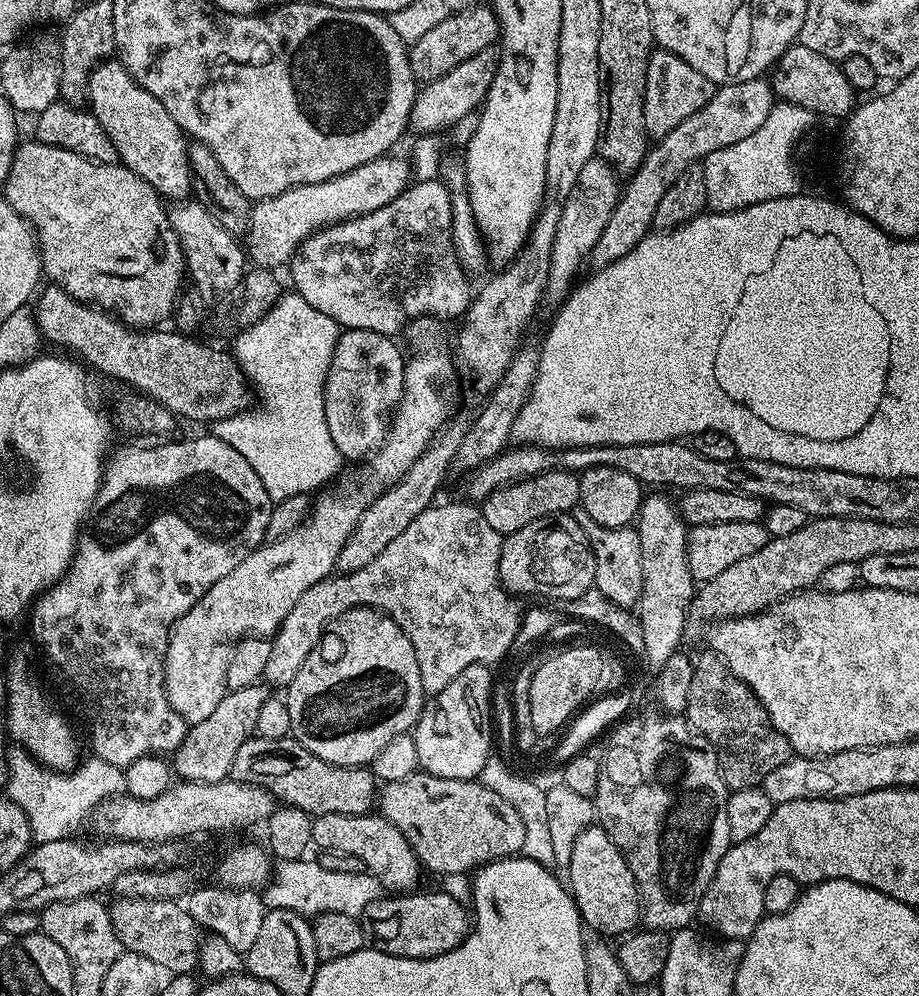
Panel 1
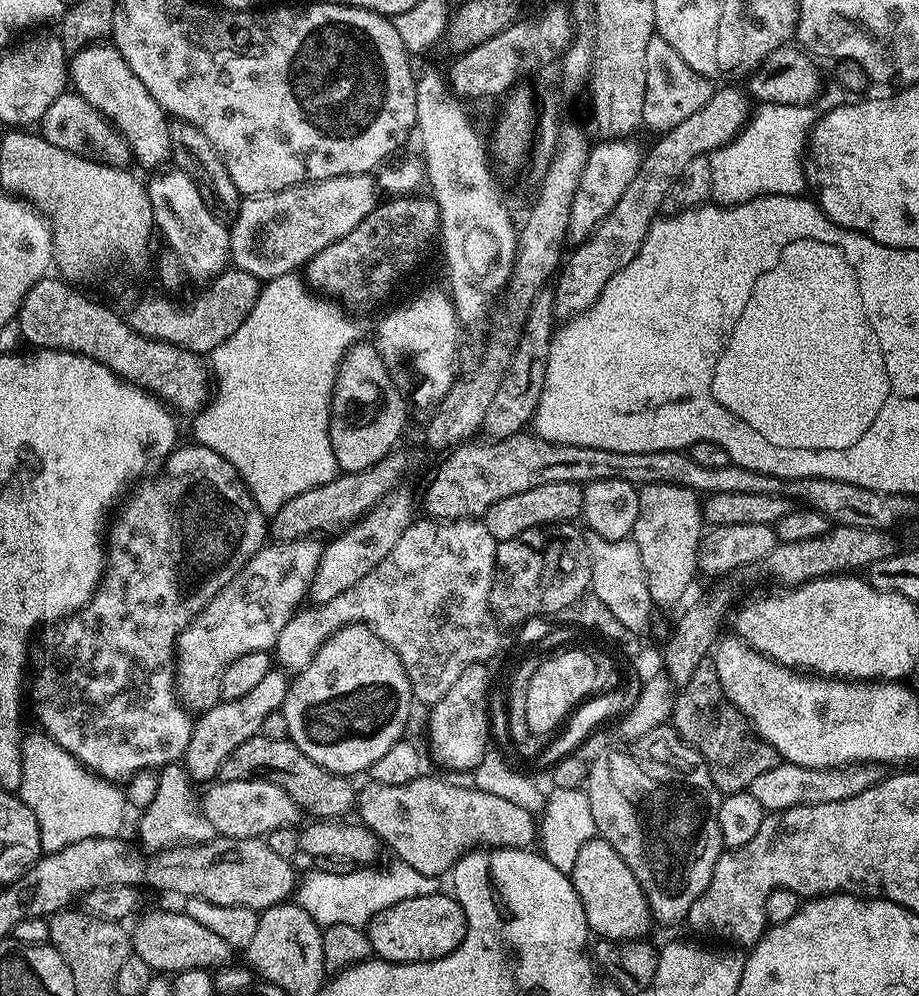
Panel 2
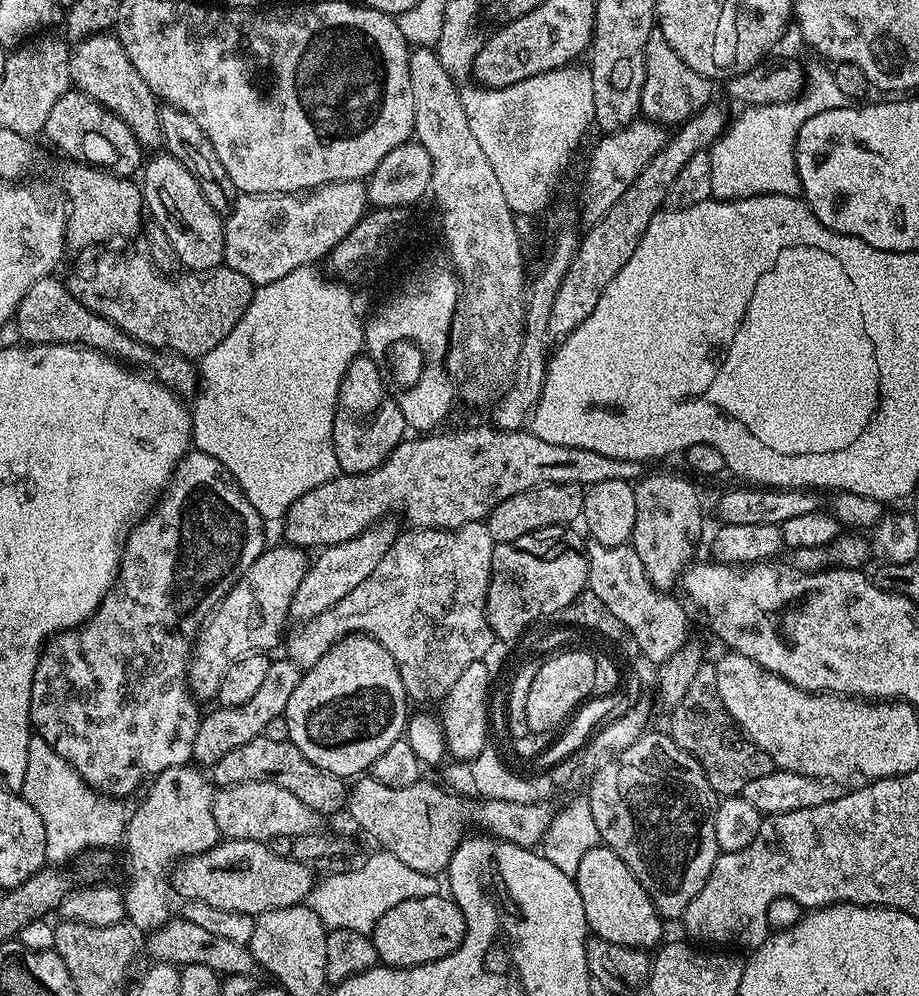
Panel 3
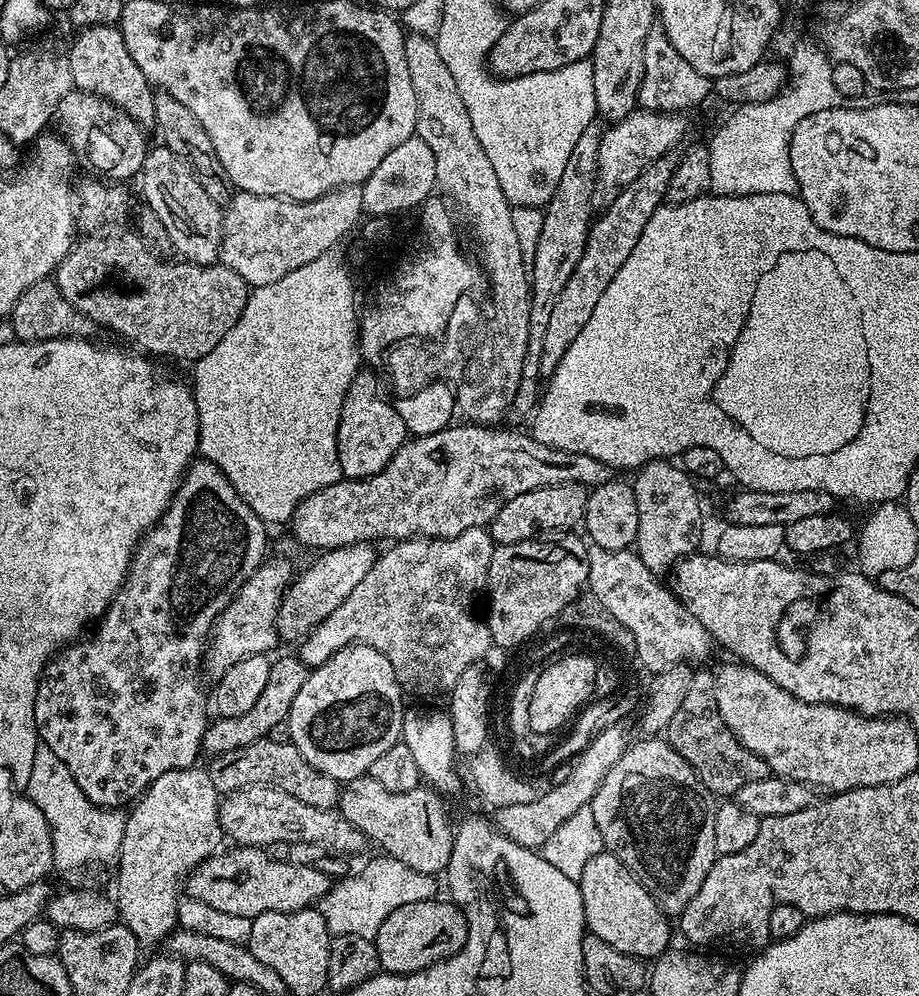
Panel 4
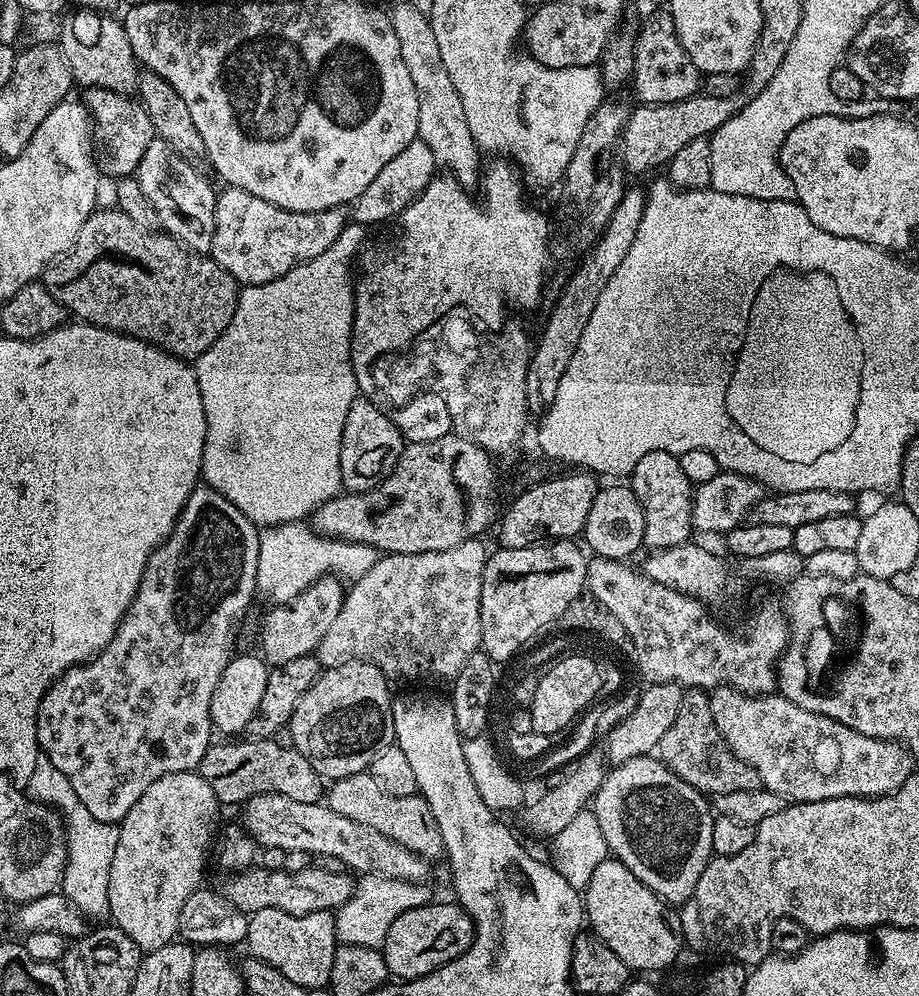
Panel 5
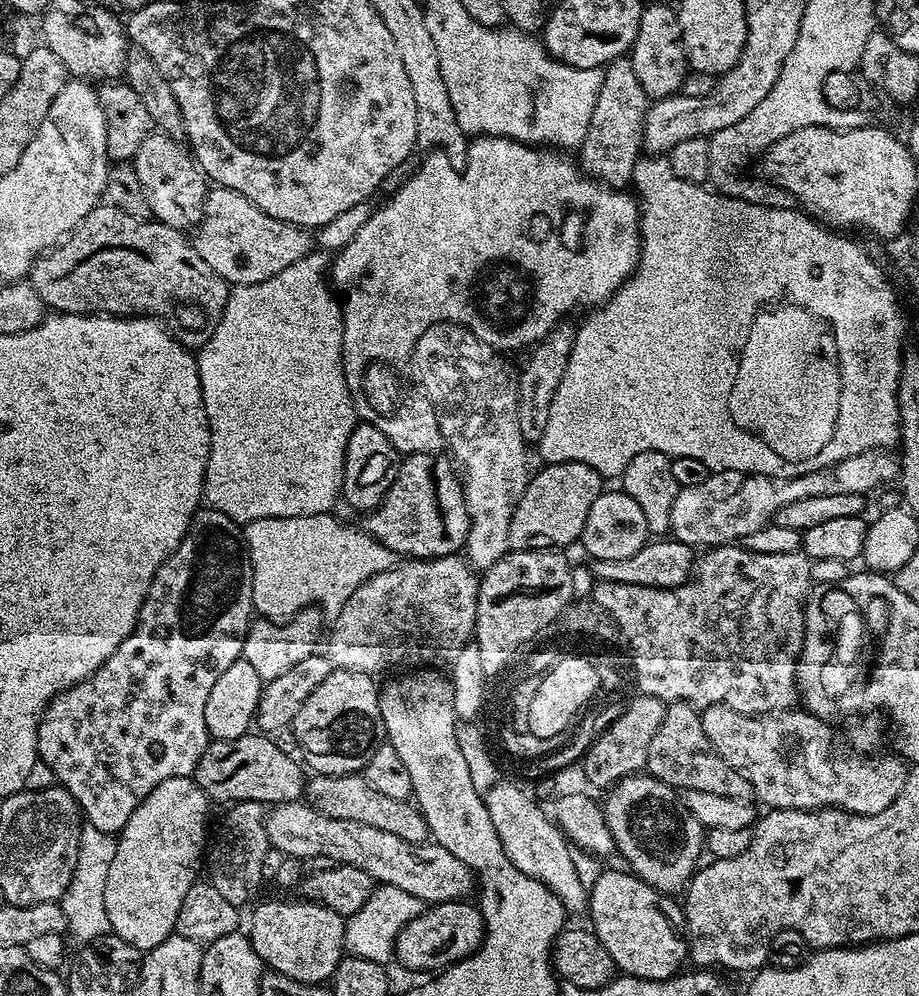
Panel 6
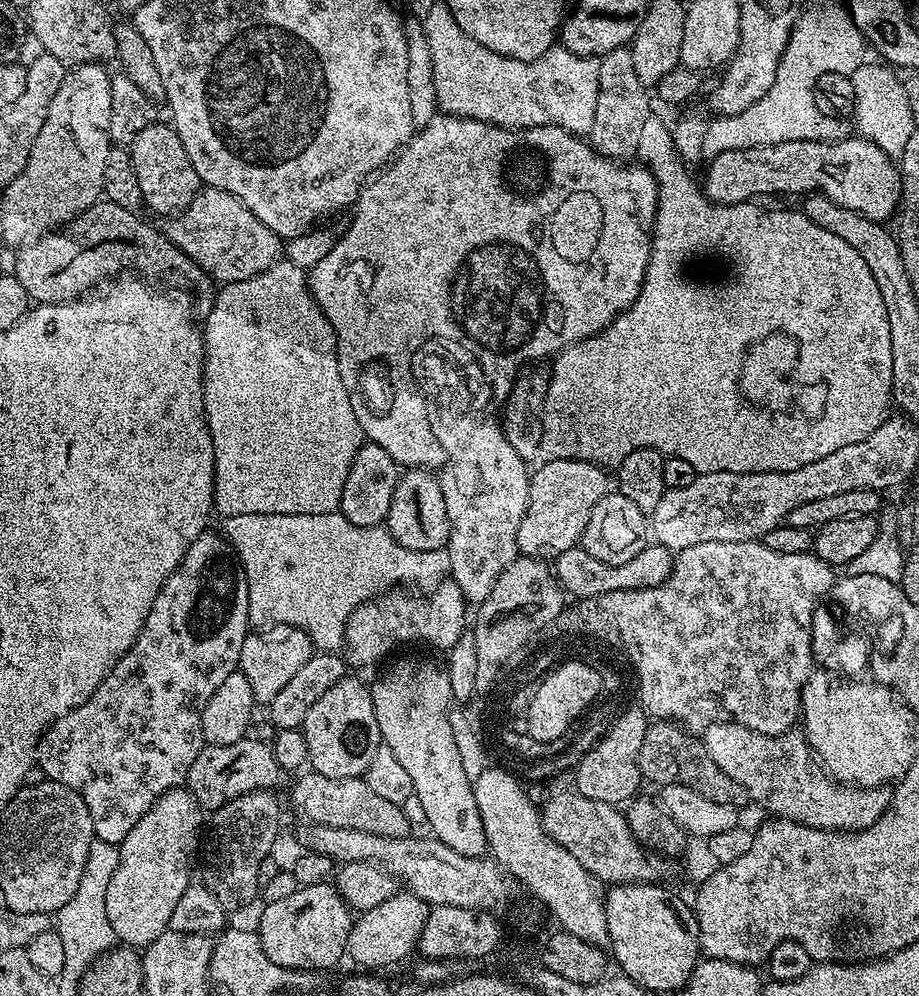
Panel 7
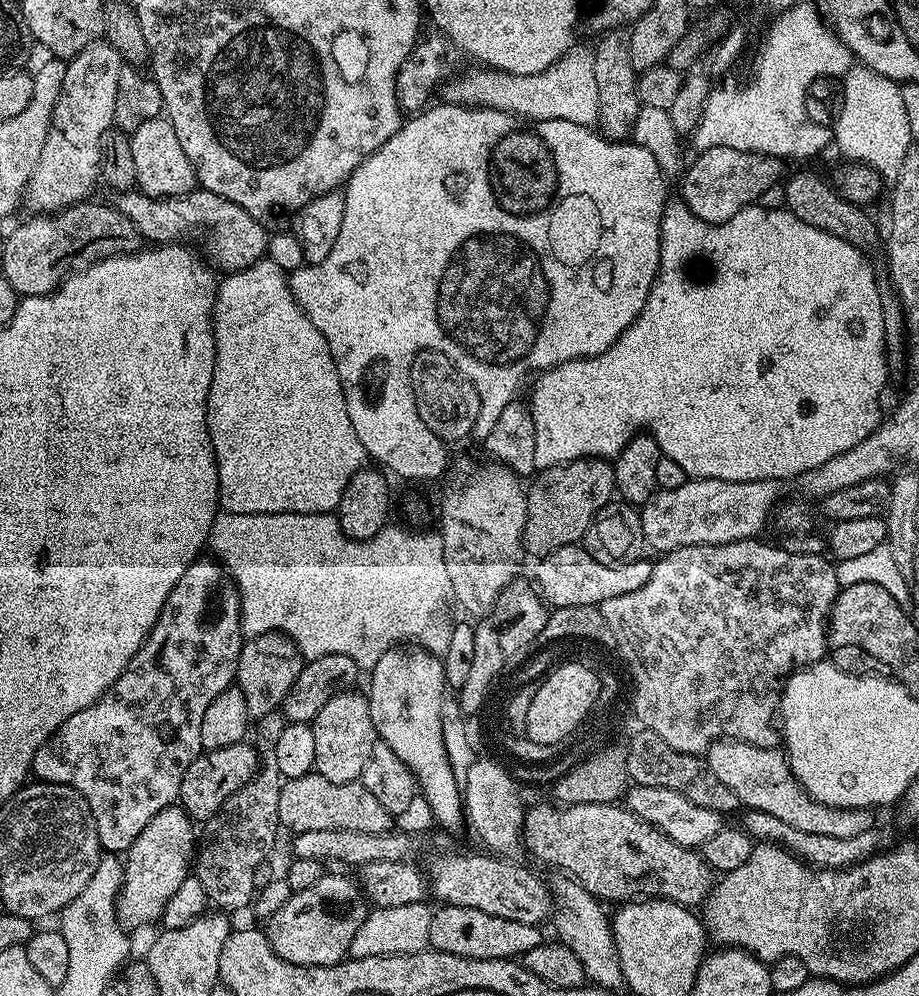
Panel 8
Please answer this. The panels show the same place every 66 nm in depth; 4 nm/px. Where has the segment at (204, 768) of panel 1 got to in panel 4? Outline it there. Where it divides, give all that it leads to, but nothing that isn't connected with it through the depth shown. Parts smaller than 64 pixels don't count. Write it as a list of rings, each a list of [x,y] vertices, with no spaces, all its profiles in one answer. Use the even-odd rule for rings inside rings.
[[[299,655],[284,656],[281,660],[278,658],[272,660],[272,669],[270,678],[262,690],[262,698],[250,706],[244,714],[237,716],[222,716],[213,719],[204,732],[204,737],[200,743],[201,749],[209,757],[230,754],[230,750],[238,750],[242,746],[250,746],[250,742],[258,742],[265,739],[267,731],[272,729],[277,722],[288,719],[290,706],[294,706],[294,698],[298,690],[302,690],[302,685],[306,683],[310,669],[300,661]]]

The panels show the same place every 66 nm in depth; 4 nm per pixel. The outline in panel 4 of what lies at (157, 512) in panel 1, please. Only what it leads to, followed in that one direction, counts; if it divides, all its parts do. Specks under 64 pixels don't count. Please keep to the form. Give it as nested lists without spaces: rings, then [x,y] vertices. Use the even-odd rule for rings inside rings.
[[[203,458],[193,459],[188,471],[184,473],[180,484],[176,487],[168,509],[162,514],[160,523],[141,536],[132,554],[132,561],[128,563],[124,584],[116,591],[104,615],[99,617],[95,625],[96,633],[89,640],[81,639],[57,651],[44,668],[44,675],[40,677],[40,685],[34,698],[34,718],[39,743],[50,746],[50,750],[54,750],[58,758],[62,758],[66,770],[70,770],[70,774],[76,779],[86,798],[90,798],[90,802],[94,802],[99,808],[123,809],[124,804],[131,805],[166,771],[190,768],[197,763],[196,755],[201,755],[200,743],[210,723],[210,704],[206,699],[206,692],[200,689],[204,649],[212,635],[212,628],[220,617],[220,612],[226,610],[226,606],[238,594],[240,587],[248,581],[250,574],[254,574],[254,570],[264,563],[266,559],[264,551],[268,548],[267,531],[269,532],[269,529],[264,521],[258,518],[258,514],[254,514],[254,510],[250,510],[248,503],[241,498],[238,490],[234,490],[234,486],[218,466]]]

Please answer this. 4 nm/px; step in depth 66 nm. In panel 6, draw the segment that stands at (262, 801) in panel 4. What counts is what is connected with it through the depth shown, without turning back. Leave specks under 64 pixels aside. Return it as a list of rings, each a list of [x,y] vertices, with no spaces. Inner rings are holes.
[[[307,802],[277,804],[267,813],[268,843],[282,850],[285,856],[294,856],[301,861],[311,861],[313,856],[321,856],[333,865],[345,864],[366,870],[377,885],[389,884],[414,894],[425,905],[445,904],[451,900],[463,901],[474,892],[474,877],[471,870],[450,850],[435,842],[411,844],[378,830],[375,826],[365,826],[363,822],[346,822],[346,818],[330,818]]]

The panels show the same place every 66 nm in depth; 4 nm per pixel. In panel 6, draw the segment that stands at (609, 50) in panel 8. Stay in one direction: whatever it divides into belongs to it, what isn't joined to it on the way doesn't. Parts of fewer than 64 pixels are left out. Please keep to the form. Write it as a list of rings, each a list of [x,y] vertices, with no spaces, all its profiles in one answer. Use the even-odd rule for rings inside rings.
[[[621,58],[611,60],[603,69],[601,78],[601,89],[598,90],[597,102],[594,105],[594,112],[590,117],[589,129],[586,130],[585,138],[578,147],[578,167],[583,175],[599,180],[601,185],[624,190],[632,184],[632,175],[636,161],[642,155],[642,139],[644,137],[644,119],[648,113],[650,98],[646,90],[638,82],[634,74],[634,66],[631,59]]]

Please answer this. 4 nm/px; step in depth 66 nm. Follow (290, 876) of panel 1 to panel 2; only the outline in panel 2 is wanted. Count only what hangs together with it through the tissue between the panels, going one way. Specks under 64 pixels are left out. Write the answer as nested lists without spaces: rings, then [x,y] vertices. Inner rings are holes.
[[[396,862],[393,865],[392,872],[375,872],[375,867],[357,866],[354,874],[330,874],[319,870],[305,876],[303,873],[294,889],[295,903],[318,925],[364,926],[374,914],[386,910],[386,906],[394,906],[406,898],[431,896],[437,891],[437,877],[422,874],[408,864]]]

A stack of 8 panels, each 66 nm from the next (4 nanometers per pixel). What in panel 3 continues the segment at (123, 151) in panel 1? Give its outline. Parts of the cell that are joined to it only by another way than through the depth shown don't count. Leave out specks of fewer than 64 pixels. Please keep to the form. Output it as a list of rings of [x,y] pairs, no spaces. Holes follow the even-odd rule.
[[[112,34],[90,36],[87,40],[77,43],[70,56],[70,74],[73,85],[84,92],[94,102],[110,110],[126,124],[134,134],[141,149],[159,149],[164,139],[160,129],[160,109],[156,96],[142,82],[142,74],[134,70],[134,62],[126,58],[126,50],[122,50],[120,41]]]

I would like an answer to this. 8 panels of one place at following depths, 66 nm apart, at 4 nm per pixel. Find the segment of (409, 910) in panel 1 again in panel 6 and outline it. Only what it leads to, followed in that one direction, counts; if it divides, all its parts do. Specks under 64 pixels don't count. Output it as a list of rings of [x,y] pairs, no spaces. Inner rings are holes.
[[[451,900],[425,907],[423,914],[411,920],[398,934],[395,959],[416,972],[431,973],[433,970],[443,970],[449,964],[457,964],[478,951],[484,940],[484,919],[479,907],[468,903],[472,902]]]

